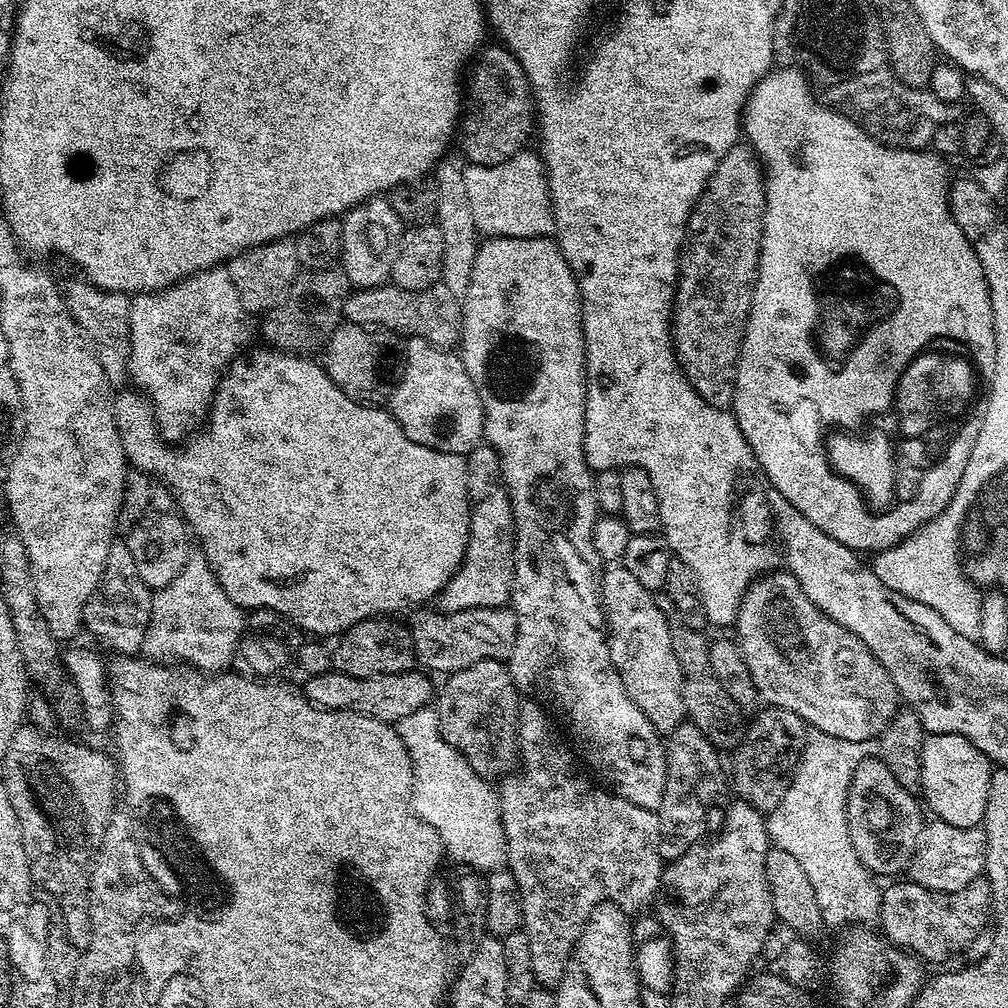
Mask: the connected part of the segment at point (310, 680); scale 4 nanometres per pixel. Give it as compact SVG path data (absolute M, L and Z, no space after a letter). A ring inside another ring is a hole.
M335 670L326 674L307 677L302 684L304 697L317 708L357 712L375 720L395 722L406 714L414 714L414 710L429 707L434 696L429 677L423 671L413 670L397 676L375 676L374 678L350 678L350 674L342 674Z

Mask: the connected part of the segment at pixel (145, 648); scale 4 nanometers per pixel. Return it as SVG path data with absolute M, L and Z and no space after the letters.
M201 552L191 553L179 575L170 584L157 589L152 596L150 622L143 636L141 653L157 663L183 664L215 674L225 671L236 654L237 644L244 632L246 614L222 589L208 560Z

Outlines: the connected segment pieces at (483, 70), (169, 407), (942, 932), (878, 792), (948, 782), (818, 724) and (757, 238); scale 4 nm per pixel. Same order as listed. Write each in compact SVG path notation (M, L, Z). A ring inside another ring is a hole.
M487 45L475 57L471 65L470 73L472 77L466 80L466 101L464 111L458 124L458 144L466 160L474 165L494 166L501 165L510 157L514 157L525 149L525 144L532 132L536 120L535 101L532 95L532 83L528 75L522 70L521 63L511 51L503 45Z
M217 266L207 268L201 272L196 272L193 276L188 276L168 288L163 288L161 292L142 292L131 297L132 305L130 306L130 358L128 359L128 375L131 383L143 395L147 396L153 412L156 413L156 426L160 429L160 435L169 442L184 442L189 439L201 427L202 421L207 417L208 410L212 406L212 397L216 394L216 387L220 384L222 370L227 369L233 360L237 359L240 348L240 327L244 324L246 313L244 307L240 305L238 290L234 282L230 282L230 274L227 267Z
M900 878L880 894L880 915L883 935L897 948L920 957L921 961L948 960L964 952L980 936L980 931L990 924L992 891L987 879L970 882L957 892L932 892L912 883L911 879Z
M879 758L863 760L858 770L854 770L848 791L850 842L854 846L854 854L858 854L862 866L866 866L873 877L899 877L912 863L916 843L926 823L925 809L916 799L913 793L900 785L894 774L890 774L890 770L886 770L883 760Z
M932 734L924 741L922 750L923 799L932 807L931 815L937 820L950 822L950 826L975 828L983 821L990 778L994 768L987 756L958 734Z
M783 570L778 572L766 572L748 587L740 603L738 614L736 615L734 633L735 632L737 636L735 636L735 639L738 641L740 652L744 655L746 666L750 666L750 678L754 678L757 697L759 697L765 705L773 708L794 710L794 714L798 714L798 718L802 718L809 729L817 732L825 732L826 734L834 734L834 738L842 738L844 736L846 742L874 740L879 737L881 732L886 730L886 726L895 718L898 709L901 707L902 701L900 699L900 691L896 689L894 682L890 678L890 674L880 665L878 658L874 658L874 654L864 645L862 638L850 634L850 630L846 630L846 626L838 626L838 622L834 622L832 618L826 618L826 614L822 614L822 610L818 610L818 606L814 606L814 602L810 602L810 598L806 598L802 586L798 586L798 578L794 578L792 572ZM852 652L860 659L857 664L852 661ZM852 687L856 687L852 692L852 701L850 701L848 705L844 705L844 688Z
M751 147L731 148L704 187L688 219L686 247L681 251L676 274L676 295L672 301L672 350L692 389L715 408L731 409L736 363L744 341L750 302L760 269L760 243L764 229L766 172Z

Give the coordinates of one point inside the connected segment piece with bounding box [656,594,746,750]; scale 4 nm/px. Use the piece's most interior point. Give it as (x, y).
(706, 704)

